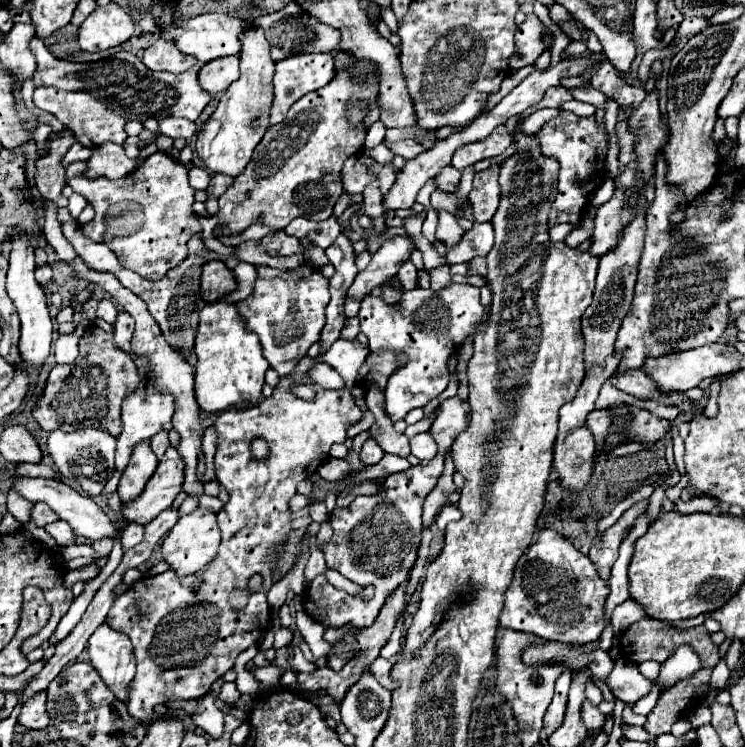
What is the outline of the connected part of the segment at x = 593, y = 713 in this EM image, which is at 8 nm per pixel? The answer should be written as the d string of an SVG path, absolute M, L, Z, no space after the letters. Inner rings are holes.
M584 701L584 705L582 705L582 719L584 719L584 723L586 723L586 727L588 727L588 731L594 731L594 729L600 729L602 725L604 725L604 715L598 711L598 707L596 705L592 705L592 703L588 703L588 701Z

